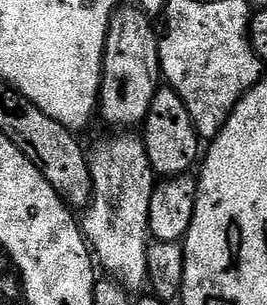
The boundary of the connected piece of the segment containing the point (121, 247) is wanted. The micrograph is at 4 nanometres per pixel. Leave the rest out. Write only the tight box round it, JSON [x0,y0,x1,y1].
[84,134,156,288]

